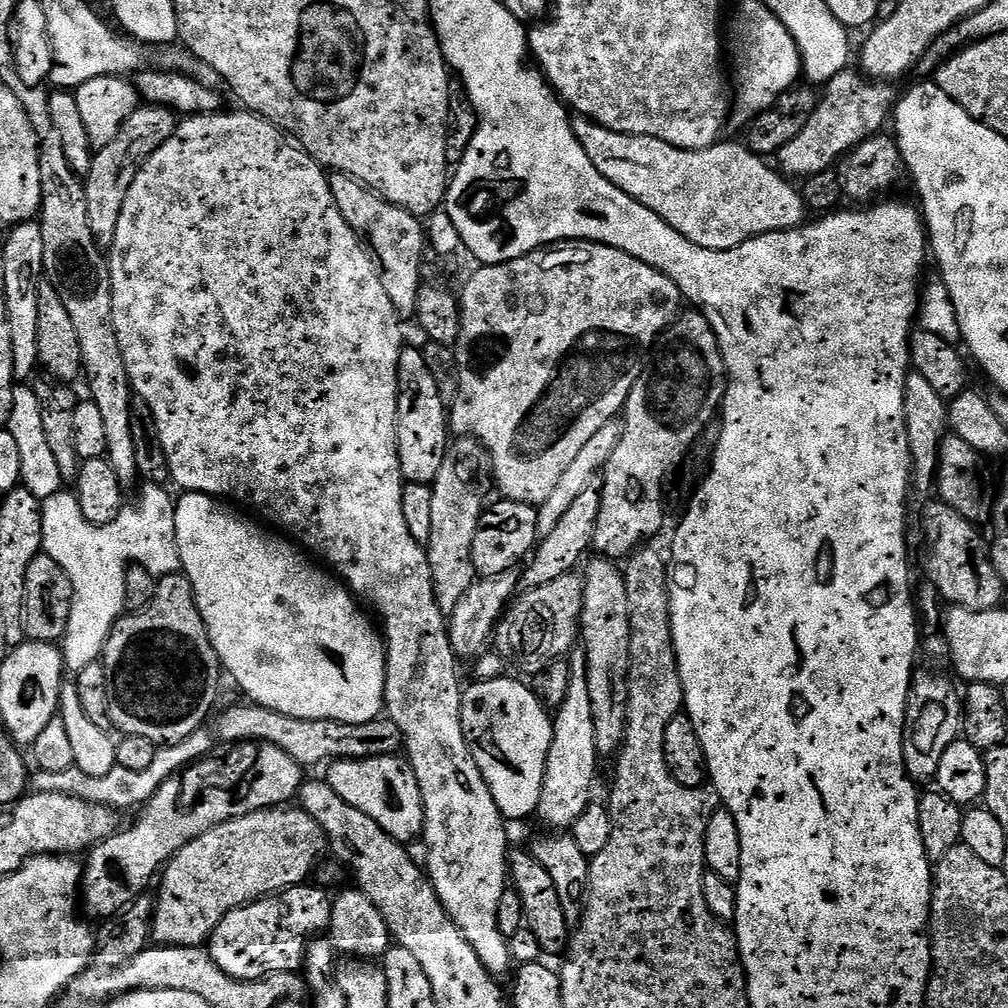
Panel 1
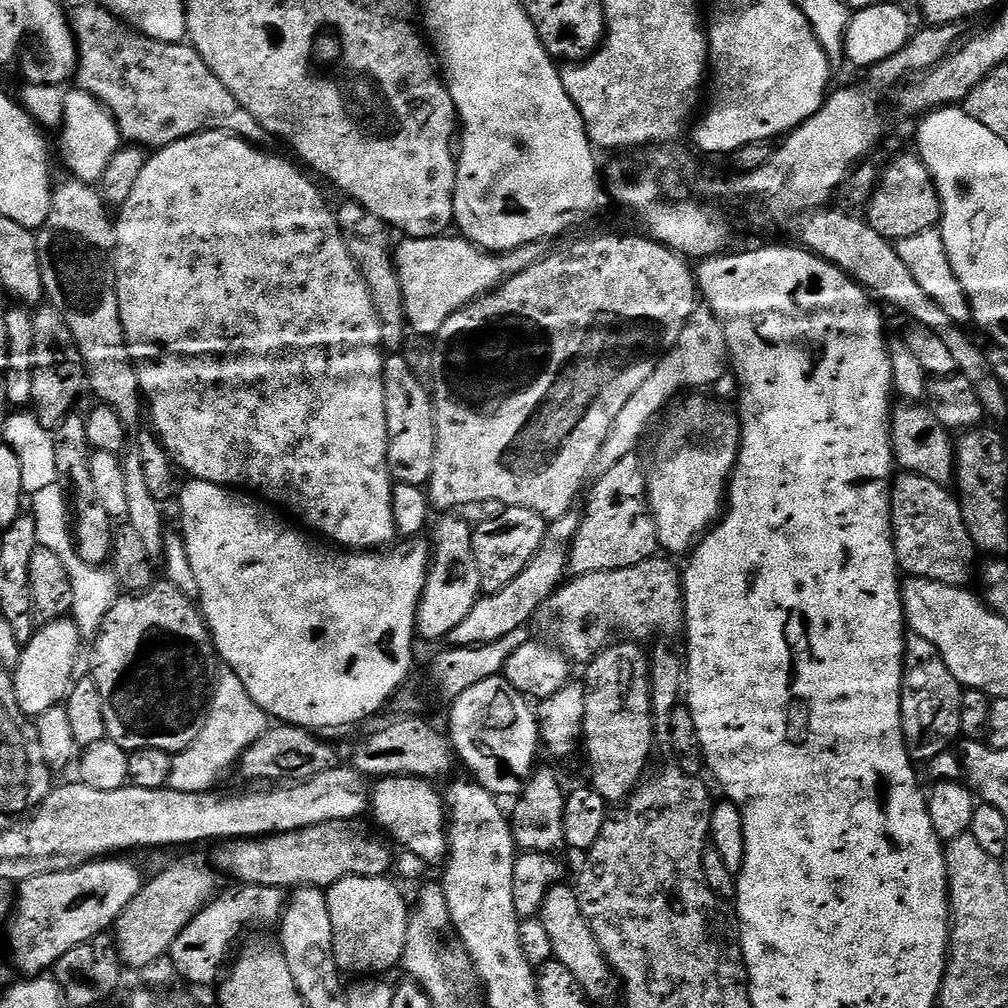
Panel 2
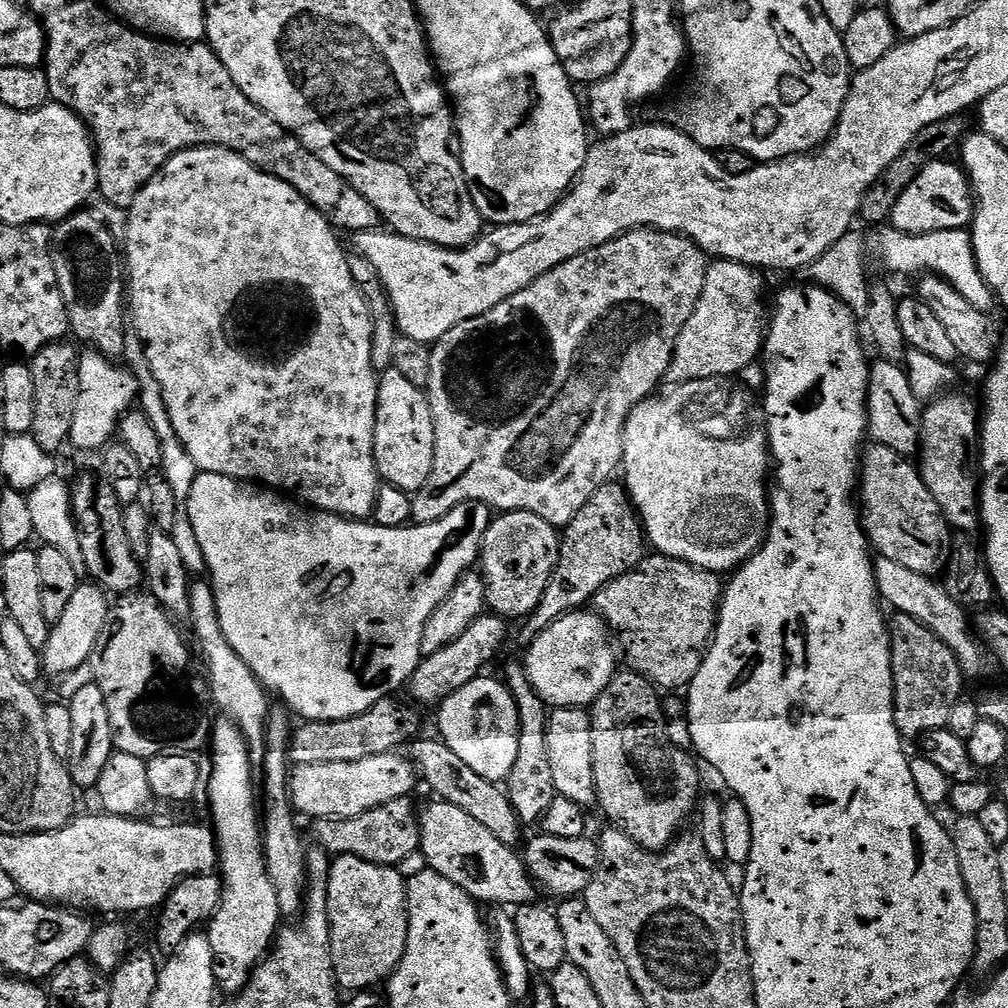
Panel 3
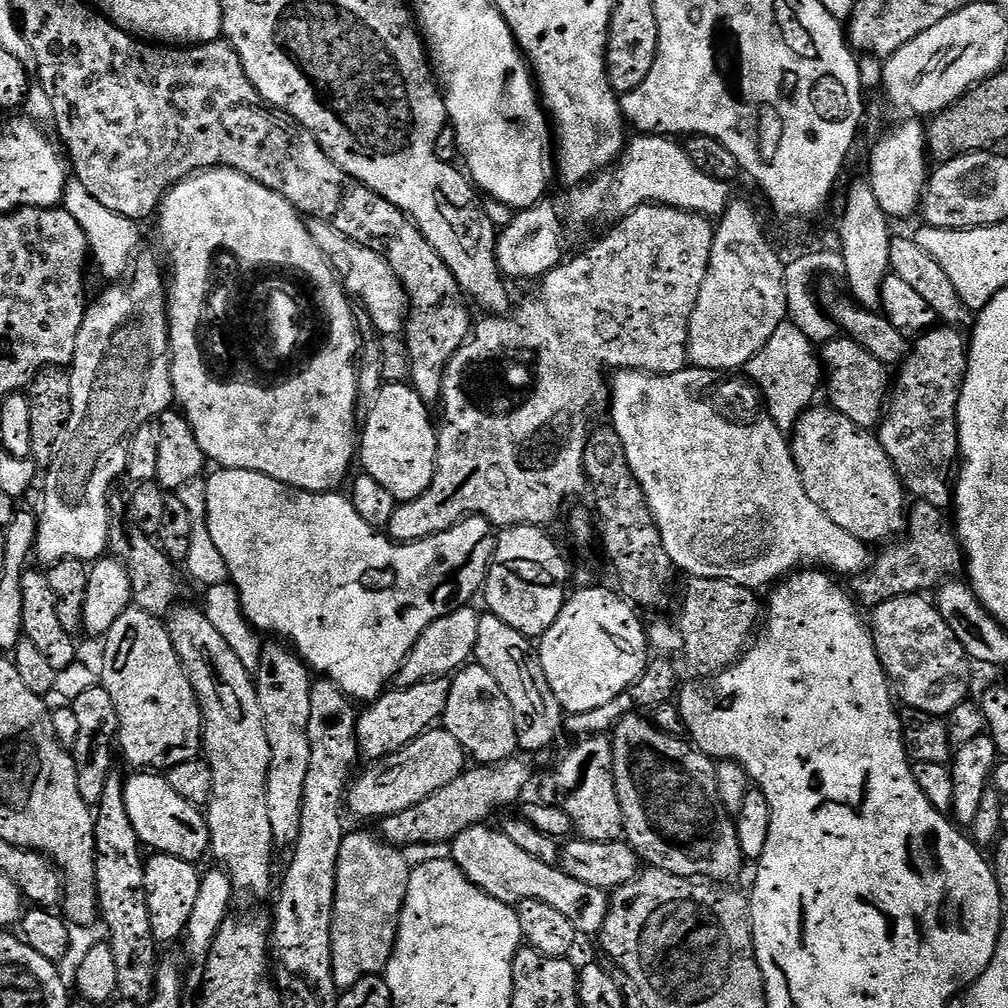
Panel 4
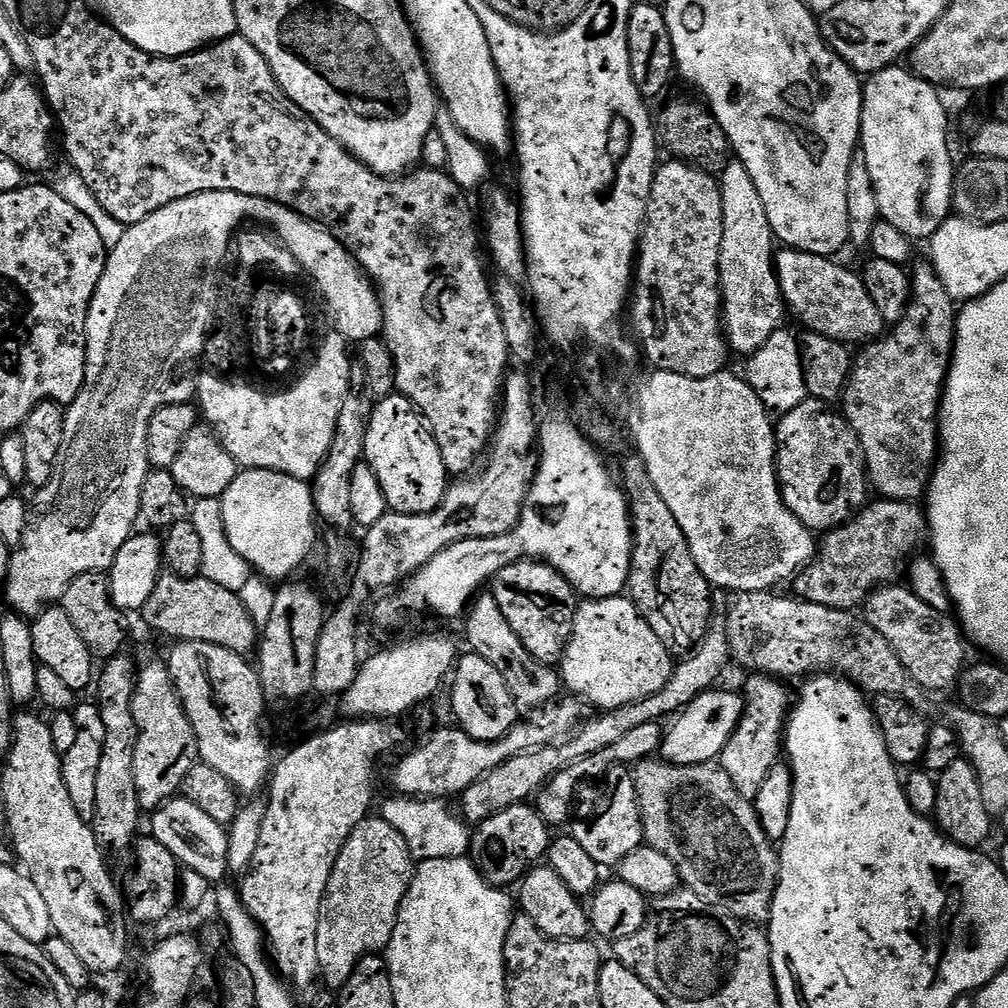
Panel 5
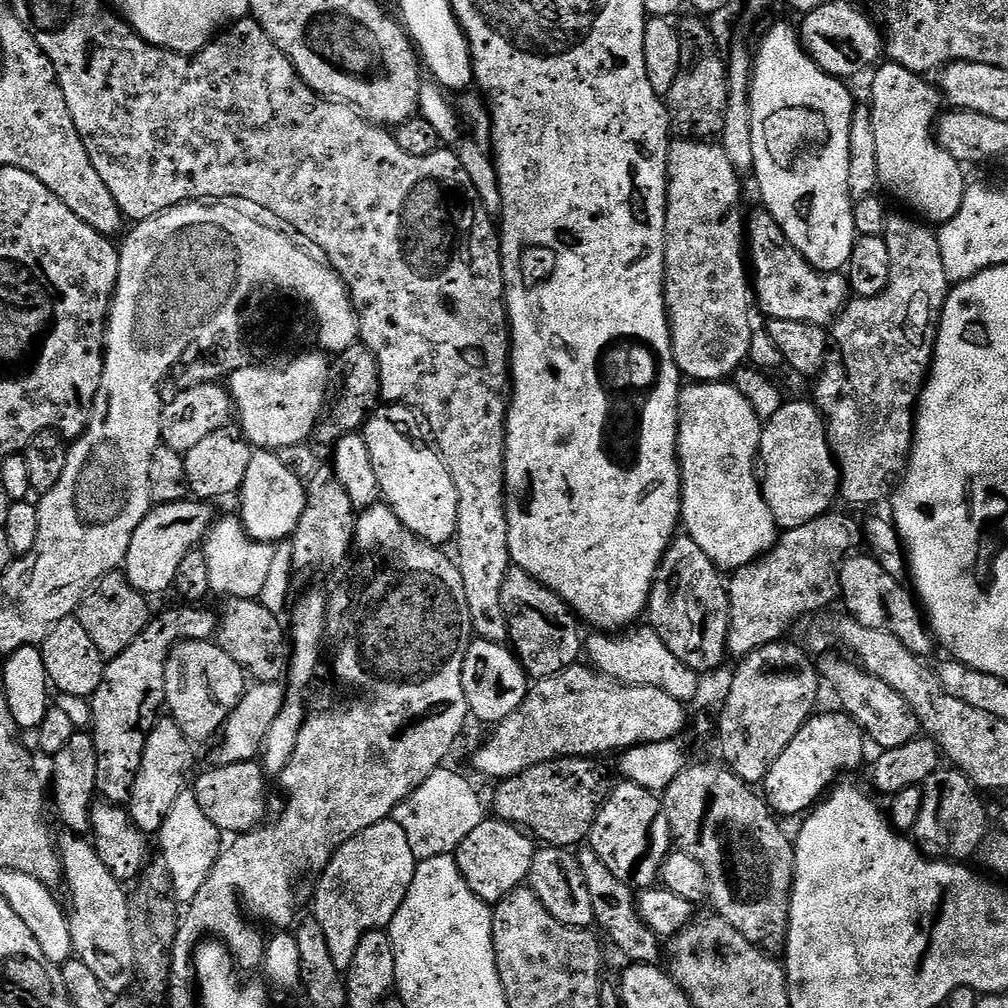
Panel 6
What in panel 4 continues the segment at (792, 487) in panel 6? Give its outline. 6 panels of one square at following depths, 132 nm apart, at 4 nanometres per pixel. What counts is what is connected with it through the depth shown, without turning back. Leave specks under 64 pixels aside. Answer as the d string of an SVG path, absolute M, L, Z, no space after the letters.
M823 407L808 408L790 436L792 457L810 500L834 526L842 526L846 534L854 534L866 545L875 546L879 540L888 542L899 537L906 528L910 500L894 462L890 462L880 444L879 435L854 426L850 418L835 408Z

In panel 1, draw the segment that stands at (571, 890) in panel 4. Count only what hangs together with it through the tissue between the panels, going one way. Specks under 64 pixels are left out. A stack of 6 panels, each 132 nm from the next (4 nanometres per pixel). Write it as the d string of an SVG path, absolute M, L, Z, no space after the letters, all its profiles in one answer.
M403 755L379 756L365 760L334 760L327 765L326 779L329 786L342 798L350 802L362 814L374 818L390 838L400 844L409 845L424 835L424 803L422 790L418 790L418 778L412 763Z

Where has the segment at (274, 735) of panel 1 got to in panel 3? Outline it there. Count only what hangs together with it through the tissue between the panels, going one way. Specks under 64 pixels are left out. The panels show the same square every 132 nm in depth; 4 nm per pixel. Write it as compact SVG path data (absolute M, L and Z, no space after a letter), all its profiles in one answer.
M420 738L411 745L410 756L415 762L419 771L428 779L428 784L437 792L439 799L445 804L458 806L458 810L466 810L466 814L486 826L494 838L498 838L503 844L519 845L520 828L522 821L519 818L514 806L510 802L507 791L499 783L482 778L458 758L444 743L443 739L424 740Z

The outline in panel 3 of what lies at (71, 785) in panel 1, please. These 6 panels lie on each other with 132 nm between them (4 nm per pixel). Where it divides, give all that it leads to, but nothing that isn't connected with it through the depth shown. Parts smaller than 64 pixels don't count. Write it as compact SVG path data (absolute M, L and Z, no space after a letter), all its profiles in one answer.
M204 582L200 592L198 590L192 592L190 623L196 630L196 638L209 663L208 681L215 705L219 709L221 707L240 726L239 731L249 747L249 756L253 763L261 763L266 751L267 721L272 704L267 689L246 666L246 662L242 662L242 658L238 657L234 648L227 642L225 635L222 634L221 623L217 616L216 596L209 583Z

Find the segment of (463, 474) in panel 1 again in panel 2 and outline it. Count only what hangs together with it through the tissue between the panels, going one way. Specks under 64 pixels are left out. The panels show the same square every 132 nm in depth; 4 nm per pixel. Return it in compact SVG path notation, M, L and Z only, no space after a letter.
M441 515L441 520L435 521L436 533L430 536L434 555L428 566L426 586L416 611L416 631L421 641L447 641L454 626L460 625L469 616L470 610L474 610L474 602L478 602L482 595L478 562L472 545L473 525L456 516L459 515Z

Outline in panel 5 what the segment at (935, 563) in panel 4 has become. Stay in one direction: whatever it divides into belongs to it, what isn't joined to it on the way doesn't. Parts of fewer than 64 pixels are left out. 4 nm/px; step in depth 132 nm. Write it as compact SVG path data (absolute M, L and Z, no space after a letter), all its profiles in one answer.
M873 499L847 524L823 533L814 559L795 577L795 595L843 612L859 609L872 592L891 585L892 579L905 571L908 561L917 555L916 547L929 536L928 518L919 503Z

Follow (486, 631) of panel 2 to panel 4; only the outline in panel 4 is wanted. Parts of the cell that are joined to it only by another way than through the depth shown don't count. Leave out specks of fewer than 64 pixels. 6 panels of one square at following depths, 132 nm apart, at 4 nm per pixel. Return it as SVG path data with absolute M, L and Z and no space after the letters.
M448 678L423 680L409 688L399 686L386 690L382 695L367 705L368 708L356 718L356 747L365 761L375 762L384 756L402 750L422 734L431 732L444 719L448 691L452 681Z

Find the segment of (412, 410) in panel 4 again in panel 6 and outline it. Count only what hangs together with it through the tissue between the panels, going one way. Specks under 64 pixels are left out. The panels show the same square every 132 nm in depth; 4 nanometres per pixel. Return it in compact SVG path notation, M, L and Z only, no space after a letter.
M385 403L369 415L362 435L370 450L370 462L374 462L374 474L378 474L381 497L400 519L401 528L410 530L425 544L444 546L456 534L458 490L439 452L420 437L415 420L417 413L406 405Z

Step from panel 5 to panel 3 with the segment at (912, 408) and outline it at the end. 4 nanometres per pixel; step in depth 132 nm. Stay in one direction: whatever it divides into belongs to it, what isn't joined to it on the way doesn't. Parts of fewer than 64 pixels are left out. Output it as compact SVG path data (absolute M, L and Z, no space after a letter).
M949 394L933 400L923 409L924 421L920 427L920 446L918 467L920 476L926 482L930 494L934 494L934 502L944 512L944 517L957 533L972 534L981 527L980 518L980 485L982 472L980 469L980 446L982 443L982 416L978 404L968 396Z

